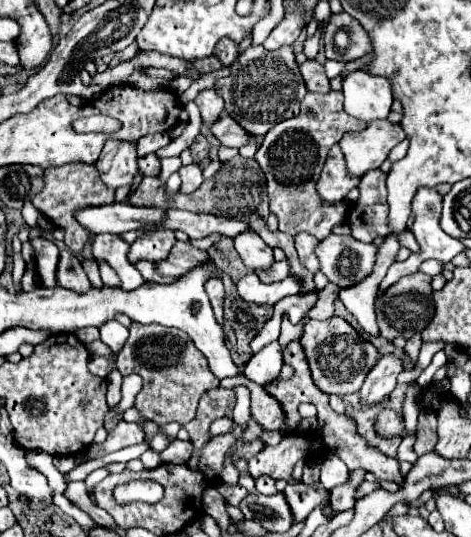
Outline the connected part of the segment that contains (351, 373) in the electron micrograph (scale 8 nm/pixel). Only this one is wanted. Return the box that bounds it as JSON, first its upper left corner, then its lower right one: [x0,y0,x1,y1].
[301,318,379,394]

